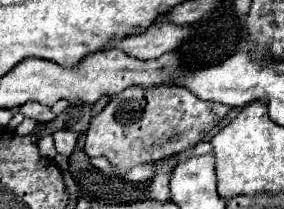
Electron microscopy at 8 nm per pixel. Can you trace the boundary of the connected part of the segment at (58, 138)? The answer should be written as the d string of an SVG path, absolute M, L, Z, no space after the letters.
M56 131L56 133L54 133L56 149L58 149L58 153L64 155L66 159L74 153L76 141L78 141L78 133L74 133L74 131Z

